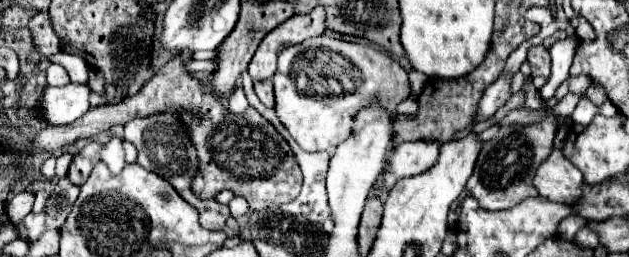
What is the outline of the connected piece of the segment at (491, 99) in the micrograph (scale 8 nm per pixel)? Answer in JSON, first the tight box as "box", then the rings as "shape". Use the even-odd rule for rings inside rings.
{"box":[475,73,513,121],"shape":[[[503,73],[493,85],[487,87],[487,91],[481,97],[475,121],[493,117],[495,111],[511,97],[511,77],[513,77],[513,73]]]}

